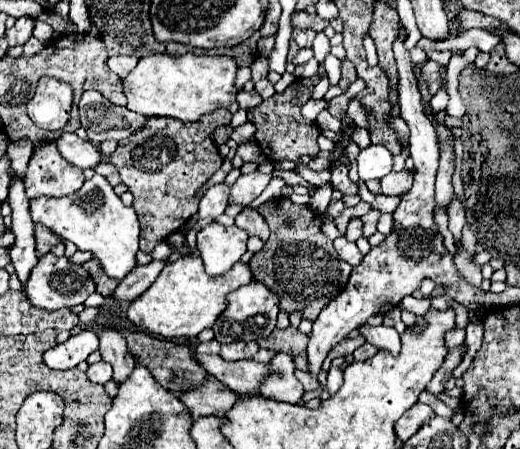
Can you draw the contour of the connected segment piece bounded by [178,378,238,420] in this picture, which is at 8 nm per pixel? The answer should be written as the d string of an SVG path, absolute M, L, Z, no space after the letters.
M208 378L200 386L192 386L192 390L186 390L178 398L190 410L192 420L196 420L200 416L214 416L214 414L228 412L236 402L238 394L228 390L218 380Z

